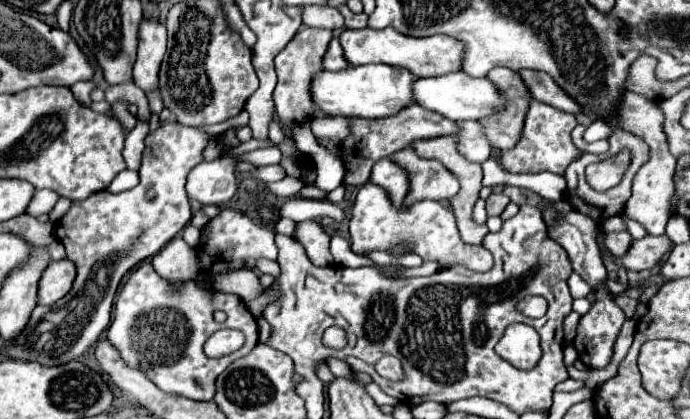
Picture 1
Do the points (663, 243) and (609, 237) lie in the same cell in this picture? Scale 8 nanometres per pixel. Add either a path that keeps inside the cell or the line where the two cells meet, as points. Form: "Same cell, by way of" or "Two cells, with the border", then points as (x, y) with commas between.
Two cells, with the border (611, 257), (625, 255), (625, 253), (630, 249), (630, 244), (633, 243), (633, 239)

